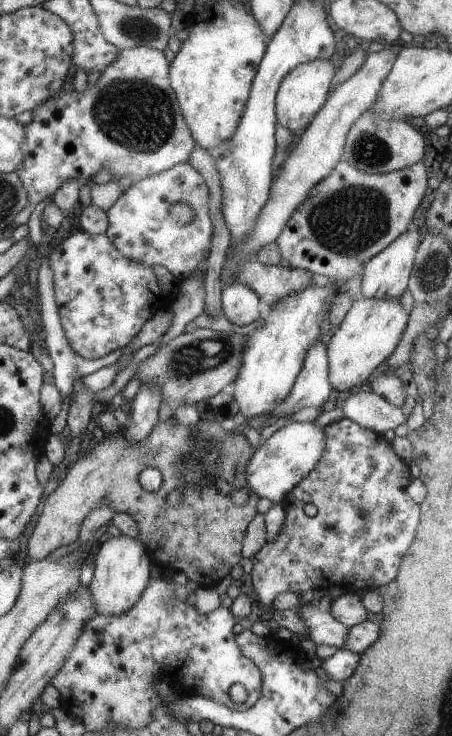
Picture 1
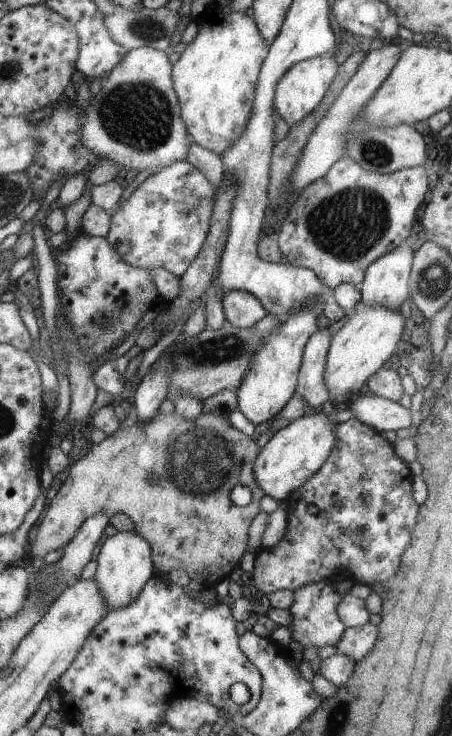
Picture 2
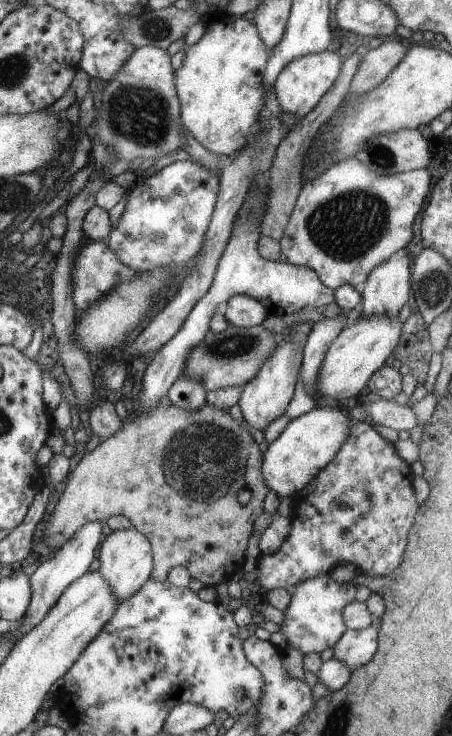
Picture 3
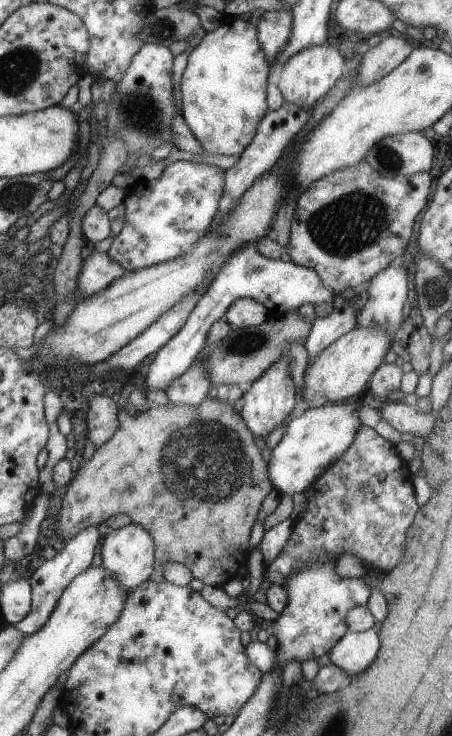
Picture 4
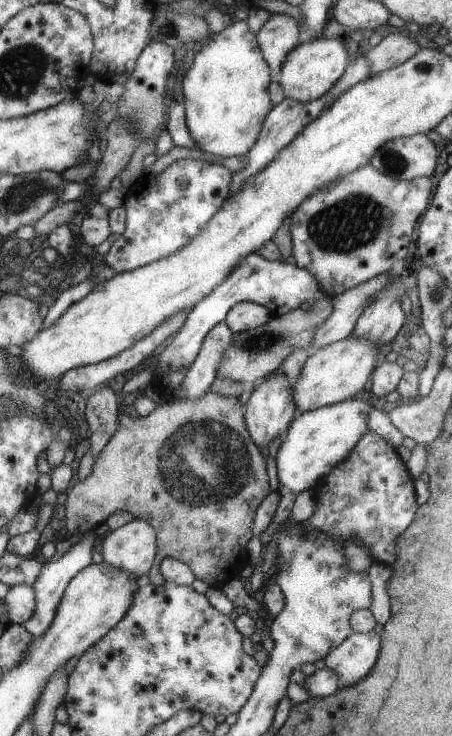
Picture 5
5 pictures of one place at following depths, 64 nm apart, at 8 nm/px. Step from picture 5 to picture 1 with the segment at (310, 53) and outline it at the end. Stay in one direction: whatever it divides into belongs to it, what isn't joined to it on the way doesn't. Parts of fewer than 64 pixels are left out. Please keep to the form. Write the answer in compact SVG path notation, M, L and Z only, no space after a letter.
M329 59L307 61L295 66L281 79L275 98L274 113L276 122L292 133L301 132L310 123L313 115L323 106L329 94L330 80L335 74L333 62Z

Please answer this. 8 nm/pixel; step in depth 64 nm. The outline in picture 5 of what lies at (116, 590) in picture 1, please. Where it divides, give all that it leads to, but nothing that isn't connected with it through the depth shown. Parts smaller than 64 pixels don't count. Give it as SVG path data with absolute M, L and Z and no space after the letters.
M133 518L105 536L101 555L107 566L143 582L155 559L156 546L155 530L147 522Z

